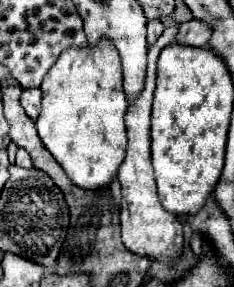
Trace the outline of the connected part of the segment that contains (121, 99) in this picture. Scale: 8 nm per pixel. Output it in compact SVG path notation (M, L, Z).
M108 39L86 49L64 51L42 81L42 109L36 119L44 147L82 189L110 187L124 161L126 95L122 91L120 57Z

